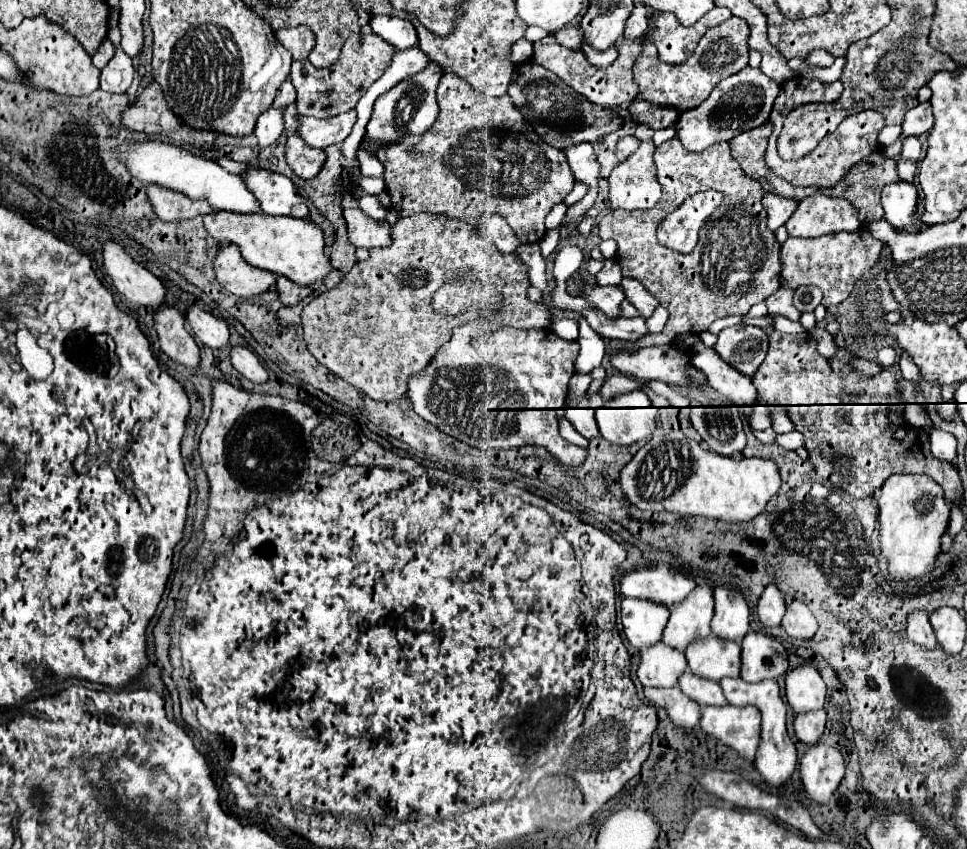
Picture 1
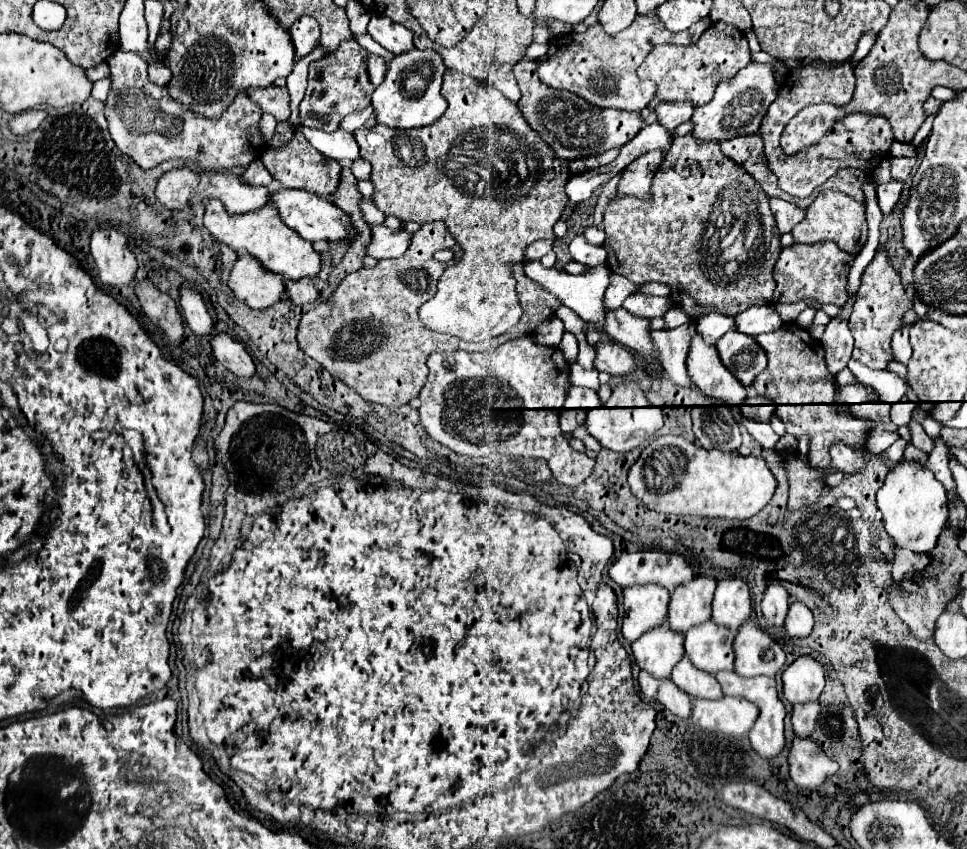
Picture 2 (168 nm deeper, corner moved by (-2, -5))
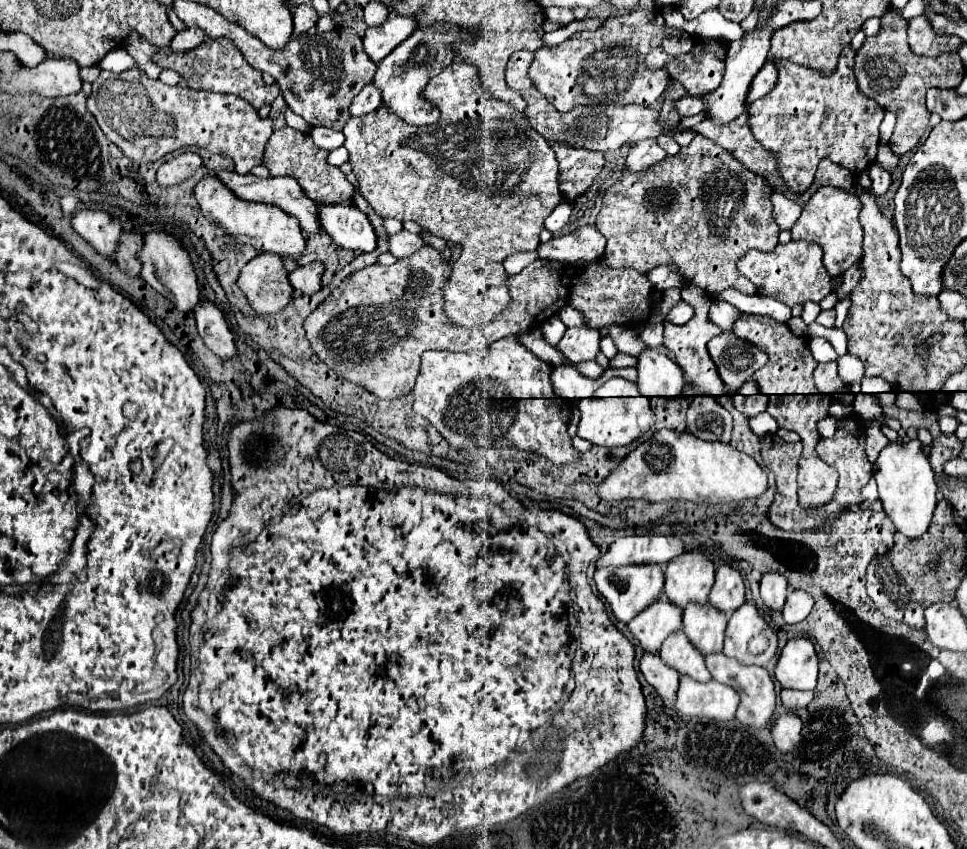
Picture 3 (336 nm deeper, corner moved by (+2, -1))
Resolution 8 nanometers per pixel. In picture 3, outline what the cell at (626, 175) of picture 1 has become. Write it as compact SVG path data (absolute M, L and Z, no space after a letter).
M641 140L639 144L635 144L625 160L625 168L627 172L645 172L649 170L653 164L661 162L665 158L665 150L657 146L655 140Z

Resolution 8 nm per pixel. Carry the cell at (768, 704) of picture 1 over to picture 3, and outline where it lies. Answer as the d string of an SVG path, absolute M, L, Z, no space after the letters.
M725 654L705 656L705 662L707 662L707 670L711 672L713 680L717 680L721 684L727 684L727 686L731 686L739 692L741 704L739 704L739 710L737 710L737 720L745 726L751 726L751 728L769 726L769 722L773 720L773 714L775 714L775 706L777 706L775 686L773 686L773 680L771 680L769 672L761 666L743 666L737 660L727 658Z

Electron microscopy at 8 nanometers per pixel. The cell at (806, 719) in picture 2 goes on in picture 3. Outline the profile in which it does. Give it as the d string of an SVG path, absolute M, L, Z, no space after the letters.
M781 690L781 702L787 710L797 712L805 708L813 700L813 692L801 692L801 690Z

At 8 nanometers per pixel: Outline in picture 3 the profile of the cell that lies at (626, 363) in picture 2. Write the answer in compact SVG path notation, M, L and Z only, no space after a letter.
M567 328L559 350L573 362L595 360L599 354L599 330L593 328Z

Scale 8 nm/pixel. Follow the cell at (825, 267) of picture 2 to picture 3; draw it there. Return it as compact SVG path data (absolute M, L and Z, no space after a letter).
M791 240L789 244L779 244L773 252L749 250L739 260L737 268L745 278L749 278L757 286L759 294L775 298L787 306L799 302L803 304L807 300L819 302L831 292L831 276L823 266L823 248L819 248L819 244L815 242Z

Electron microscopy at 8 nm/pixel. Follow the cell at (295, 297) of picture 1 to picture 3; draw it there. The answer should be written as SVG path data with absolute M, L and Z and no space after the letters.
M311 262L307 266L297 266L289 274L289 282L295 292L299 294L315 294L321 288L321 276L325 272L325 266L321 262Z

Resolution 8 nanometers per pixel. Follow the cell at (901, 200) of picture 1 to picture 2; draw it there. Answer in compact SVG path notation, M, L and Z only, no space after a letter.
M891 180L891 182L877 186L879 208L883 214L889 214L893 210L893 206L897 204L897 200L901 196L901 188L903 188L903 182L897 182L897 180Z

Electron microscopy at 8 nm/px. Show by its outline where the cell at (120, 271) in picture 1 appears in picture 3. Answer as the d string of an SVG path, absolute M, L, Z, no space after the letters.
M81 210L73 218L73 228L95 248L97 254L101 254L107 260L115 260L123 232L115 216L103 210Z

